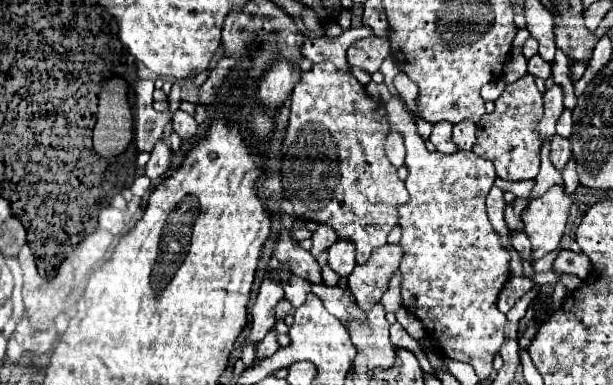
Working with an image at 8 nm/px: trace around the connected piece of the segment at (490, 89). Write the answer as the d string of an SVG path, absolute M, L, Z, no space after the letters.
M497 80L497 86L495 86L495 84L483 86L483 88L481 88L481 96L483 96L485 100L497 100L503 90L505 90L505 84L503 84L501 80Z

